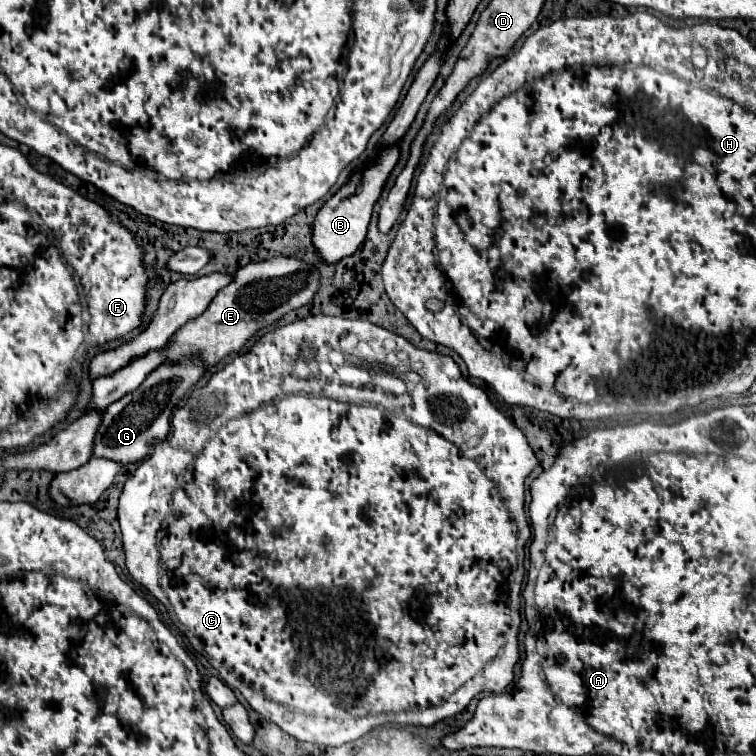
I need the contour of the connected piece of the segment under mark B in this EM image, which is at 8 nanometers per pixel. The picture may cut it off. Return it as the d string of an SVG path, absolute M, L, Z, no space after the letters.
M394 145L386 151L382 151L374 163L364 167L362 169L364 173L362 171L354 173L348 179L348 183L322 205L322 209L318 211L318 215L314 219L314 227L312 227L312 247L324 263L332 265L332 263L340 261L342 257L352 255L358 249L358 245L364 241L368 223L372 217L372 207L378 201L384 181L388 179L390 171L394 169L396 163L398 163L398 147Z

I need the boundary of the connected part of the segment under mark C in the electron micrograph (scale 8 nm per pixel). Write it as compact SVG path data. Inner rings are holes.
M312 314L308 317L304 317L304 319L296 319L294 323L288 323L288 325L284 325L284 327L278 327L278 329L274 329L274 331L268 331L266 335L262 335L252 347L250 347L250 351L246 351L244 355L238 355L238 357L234 357L224 369L220 369L220 371L216 371L212 377L210 377L210 381L208 381L208 385L204 385L202 389L194 389L192 391L192 395L188 397L188 401L186 401L186 405L184 407L180 407L174 415L172 415L172 421L170 421L170 433L166 435L166 439L162 439L162 441L158 441L158 443L154 443L154 451L152 451L152 455L150 457L146 457L140 465L138 465L138 469L134 471L134 475L130 475L128 477L128 481L124 483L124 489L122 489L122 495L120 495L120 503L118 503L118 523L120 523L120 531L122 531L122 549L124 549L124 553L126 553L126 567L128 567L128 573L132 575L132 579L136 581L136 583L140 583L140 585L144 585L158 601L162 601L162 604L168 611L168 614L177 627L178 631L186 635L192 647L199 653L203 654L210 664L220 673L220 677L222 677L222 681L226 683L226 685L230 685L232 689L238 689L240 693L242 693L242 697L248 701L248 705L264 719L264 721L268 721L268 723L274 723L274 725L278 725L284 733L288 733L288 735L292 735L294 739L298 739L298 741L308 741L308 743L318 743L318 745L330 745L330 747L338 747L338 745L342 745L342 743L348 743L348 741L354 741L354 739L360 739L362 735L366 735L370 729L374 729L376 725L384 725L384 723L398 723L398 725L424 725L424 727L430 727L430 725L434 725L434 723L438 723L438 721L442 721L442 719L448 719L448 717L454 717L456 713L460 713L462 709L466 709L466 705L472 701L472 697L474 695L478 695L478 693L502 693L504 689L506 689L506 685L514 679L514 665L518 663L518 659L520 659L520 649L518 649L518 629L520 629L520 597L521 597L521 588L522 588L522 575L524 575L524 545L526 545L526 541L530 539L530 527L528 527L528 521L526 521L526 513L524 513L524 481L526 481L526 477L532 473L532 469L538 465L538 459L536 459L536 455L534 455L534 451L530 449L530 443L528 443L528 439L524 437L524 433L510 421L510 419L506 419L490 401L488 401L488 395L484 393L484 389L480 389L480 387L476 387L476 385L472 385L464 375L462 375L462 371L460 371L460 367L456 365L456 361L452 359L452 357L448 357L448 355L438 355L438 353L432 353L432 351L424 351L424 349L418 349L418 347L414 347L408 339L404 339L404 337L400 337L400 335L396 335L396 333L392 333L392 331L388 331L388 329L384 329L384 327L378 327L378 325L374 325L374 323L368 323L368 321L363 319L345 319L340 316L327 316L323 314ZM308 348L310 353L314 353L313 357L310 359L302 359L300 357L301 351ZM335 354L338 356L342 356L338 362L342 361L343 364L345 362L349 363L352 360L362 359L362 361L368 361L368 363L380 363L380 365L390 365L390 367L394 367L394 369L400 369L398 373L402 373L402 375L406 375L408 373L408 377L410 377L410 381L404 381L404 379L400 379L400 377L396 377L396 375L390 375L390 373L386 373L389 375L389 379L378 379L381 381L381 386L376 387L378 390L382 390L382 393L388 394L379 394L378 399L376 397L372 397L372 395L364 395L364 397L360 397L360 377L355 374L346 374L345 372L341 372L341 370L337 370L338 363L335 363ZM218 429L218 433L216 435L212 435L210 439L208 439L208 431L216 431ZM470 459L474 459L476 463L480 463L482 467L484 467L484 471L486 471L486 475L490 475L492 477L492 481L484 475L484 471L482 471L482 467L480 465L474 465L474 461L470 461Z

